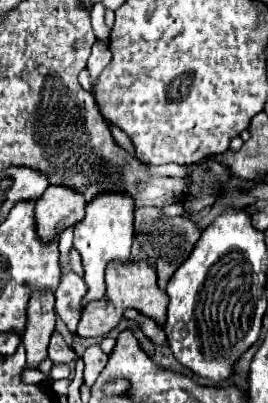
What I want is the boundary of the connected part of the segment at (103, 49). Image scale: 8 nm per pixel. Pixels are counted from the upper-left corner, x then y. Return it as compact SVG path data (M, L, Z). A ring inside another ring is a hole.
M96 41L96 43L92 45L92 55L90 55L88 67L86 67L86 69L90 71L92 81L98 79L100 71L102 71L108 63L110 63L110 49L108 49L108 45L106 45L104 41Z

